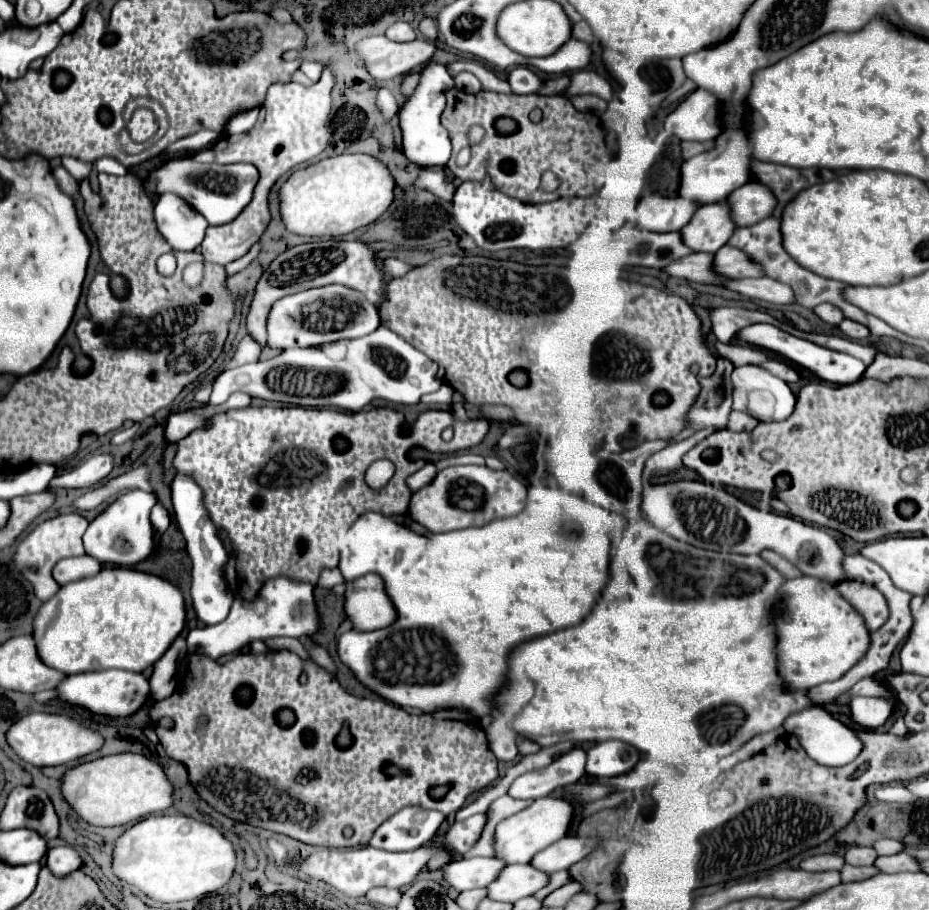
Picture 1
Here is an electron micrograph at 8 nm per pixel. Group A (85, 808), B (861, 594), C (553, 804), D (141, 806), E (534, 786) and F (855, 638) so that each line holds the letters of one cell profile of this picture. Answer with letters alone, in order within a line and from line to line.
A D
B
C
E
F

